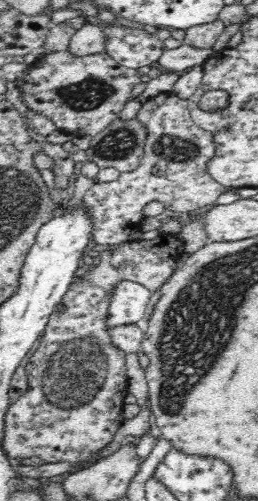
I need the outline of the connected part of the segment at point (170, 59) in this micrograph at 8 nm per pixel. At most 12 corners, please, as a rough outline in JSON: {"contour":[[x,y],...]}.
{"contour":[[182,43],[163,48],[155,66],[183,74],[202,66],[212,49]]}

